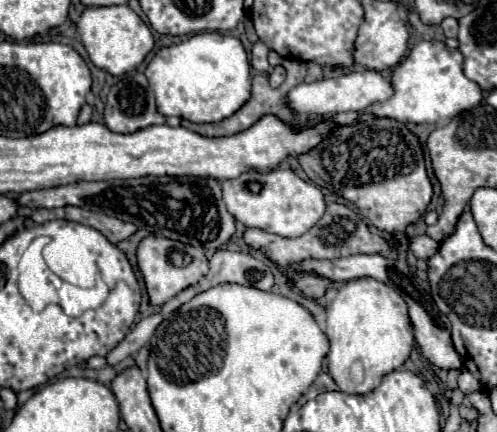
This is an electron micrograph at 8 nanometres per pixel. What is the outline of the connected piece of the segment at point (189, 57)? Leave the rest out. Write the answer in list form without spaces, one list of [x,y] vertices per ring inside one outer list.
[[[198,33],[186,41],[160,49],[146,67],[148,83],[156,95],[158,113],[164,117],[176,115],[192,123],[216,123],[236,113],[250,99],[250,63],[240,39],[220,33]]]

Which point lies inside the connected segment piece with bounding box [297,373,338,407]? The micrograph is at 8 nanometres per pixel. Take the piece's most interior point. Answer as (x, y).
(324, 382)

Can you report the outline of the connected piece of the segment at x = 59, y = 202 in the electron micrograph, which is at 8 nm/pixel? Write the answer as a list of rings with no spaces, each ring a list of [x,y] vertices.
[[[140,177],[140,179],[112,179],[112,181],[78,181],[64,187],[26,191],[16,197],[20,207],[82,207],[88,211],[98,211],[122,221],[138,225],[138,229],[150,235],[164,235],[188,245],[202,247],[206,251],[220,249],[236,231],[234,217],[226,211],[222,201],[220,183],[202,177],[182,177],[182,179],[162,179],[162,177]]]

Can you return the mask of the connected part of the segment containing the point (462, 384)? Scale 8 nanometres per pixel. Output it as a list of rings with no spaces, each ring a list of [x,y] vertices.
[[[462,371],[460,377],[458,377],[458,389],[468,395],[468,393],[474,393],[474,391],[480,391],[480,383],[476,381],[476,377],[468,371]]]

